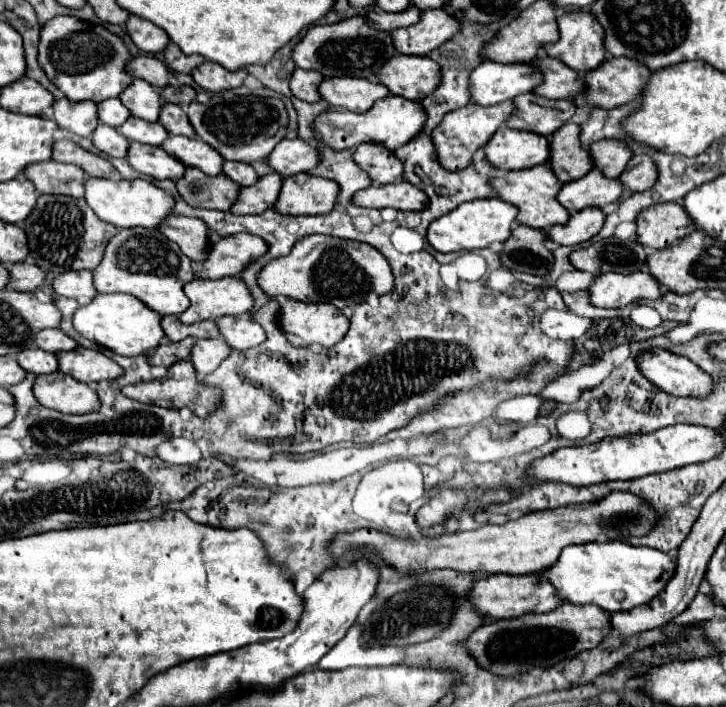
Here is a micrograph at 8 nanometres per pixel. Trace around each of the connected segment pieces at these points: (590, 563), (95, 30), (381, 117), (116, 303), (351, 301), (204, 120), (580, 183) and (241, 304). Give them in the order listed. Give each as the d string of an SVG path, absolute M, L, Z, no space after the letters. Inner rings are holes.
M622 541L606 543L586 543L570 545L562 551L560 559L542 573L544 581L550 581L560 597L570 603L592 603L600 605L604 611L630 611L638 605L652 601L664 585L676 573L676 559L668 553L660 553L652 547L636 547ZM614 593L624 593L622 599L616 599Z
M54 17L40 29L38 63L46 77L50 77L50 81L60 87L70 101L90 99L100 103L104 99L118 97L120 91L132 83L132 77L124 69L128 59L130 53L122 39L112 35L102 25L78 21L76 17Z
M388 95L380 101L374 103L372 109L366 113L352 113L352 111L326 111L314 119L314 131L320 135L322 143L328 145L330 149L344 151L344 149L354 149L360 143L380 143L390 151L396 151L400 145L408 143L416 133L420 133L424 125L424 109L408 101L404 97Z
M96 295L88 305L82 305L76 313L74 313L74 329L110 349L116 355L124 355L124 357L134 357L134 355L142 355L148 351L154 351L162 339L164 339L164 331L160 327L160 319L162 315L154 313L152 309L148 309L142 301L138 301L136 297L128 297L128 295Z
M308 235L298 241L298 245L292 247L292 251L276 261L270 261L260 273L258 273L258 285L268 293L270 297L286 295L290 299L302 301L302 303L332 303L338 309L344 309L348 305L358 305L366 299L366 293L374 291L378 295L390 293L394 289L394 275L384 255L378 253L372 245L346 241L330 235Z
M212 95L208 103L192 101L188 109L188 119L196 131L196 135L214 147L228 161L254 163L266 159L274 145L284 139L288 115L284 103L280 99L266 97L238 97L238 95Z
M592 169L582 179L564 183L558 199L568 213L576 213L584 207L602 207L606 203L618 201L624 187L620 179L606 179L598 169Z
M194 279L184 285L184 293L190 299L190 307L178 315L184 325L192 325L204 319L218 319L224 315L248 313L252 309L252 295L242 279Z

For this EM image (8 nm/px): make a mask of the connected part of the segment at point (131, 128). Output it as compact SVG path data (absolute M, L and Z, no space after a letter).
M128 117L120 127L118 133L124 135L128 141L138 141L138 143L148 143L148 145L162 145L162 141L168 137L168 131L156 121L144 121L136 117Z

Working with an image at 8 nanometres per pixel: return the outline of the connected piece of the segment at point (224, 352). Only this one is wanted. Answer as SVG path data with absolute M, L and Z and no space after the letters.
M200 339L192 347L192 365L198 375L212 373L230 353L230 347L222 339Z

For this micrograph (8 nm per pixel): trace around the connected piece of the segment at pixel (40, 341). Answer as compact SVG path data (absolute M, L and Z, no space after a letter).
M44 329L44 331L36 333L36 347L44 349L48 353L72 351L72 349L76 349L76 341L70 339L68 335L64 335L60 329Z

